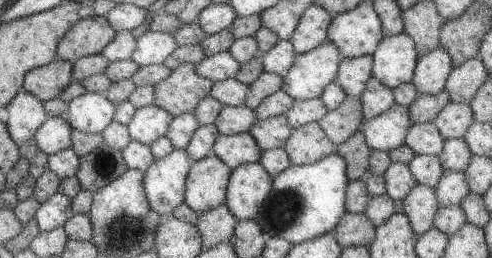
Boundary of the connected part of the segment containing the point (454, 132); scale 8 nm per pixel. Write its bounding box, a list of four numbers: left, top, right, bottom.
[431,101,474,139]

